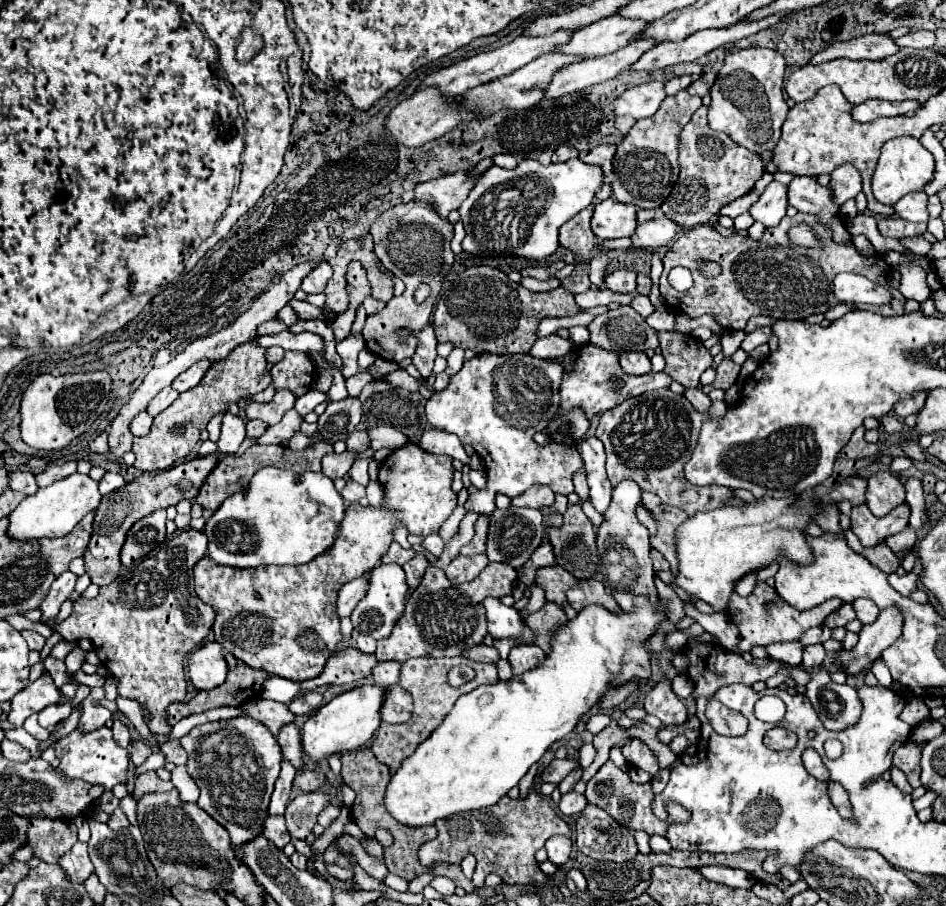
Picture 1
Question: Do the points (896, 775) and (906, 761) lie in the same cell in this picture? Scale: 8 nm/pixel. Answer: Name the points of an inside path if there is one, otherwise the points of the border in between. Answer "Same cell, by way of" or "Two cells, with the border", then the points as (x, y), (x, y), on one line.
Two cells, with the border (892, 767), (897, 767), (897, 769), (903, 771), (903, 773), (907, 776), (908, 782), (911, 784), (911, 787), (914, 790)

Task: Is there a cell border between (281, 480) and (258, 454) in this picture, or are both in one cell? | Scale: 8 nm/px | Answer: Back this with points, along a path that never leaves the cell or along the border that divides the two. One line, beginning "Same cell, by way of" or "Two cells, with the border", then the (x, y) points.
Two cells, with the border (215, 512), (227, 497), (242, 491), (242, 488), (249, 484), (251, 477), (263, 467), (278, 467), (279, 469), (291, 470), (298, 474), (321, 472)

